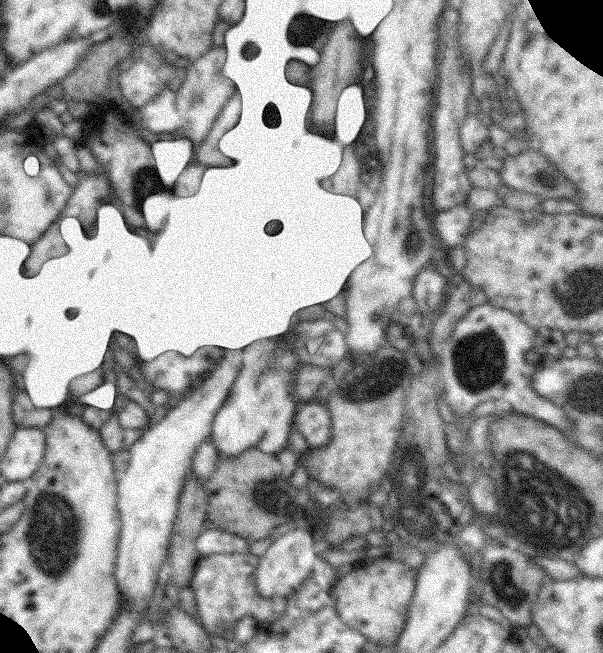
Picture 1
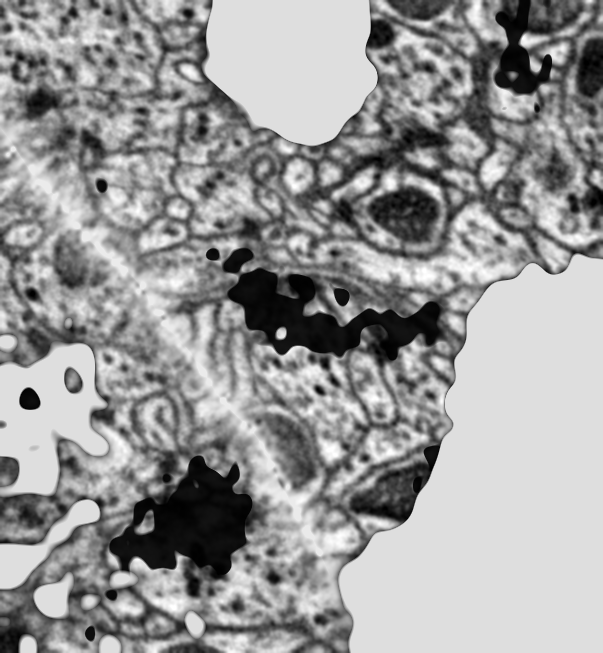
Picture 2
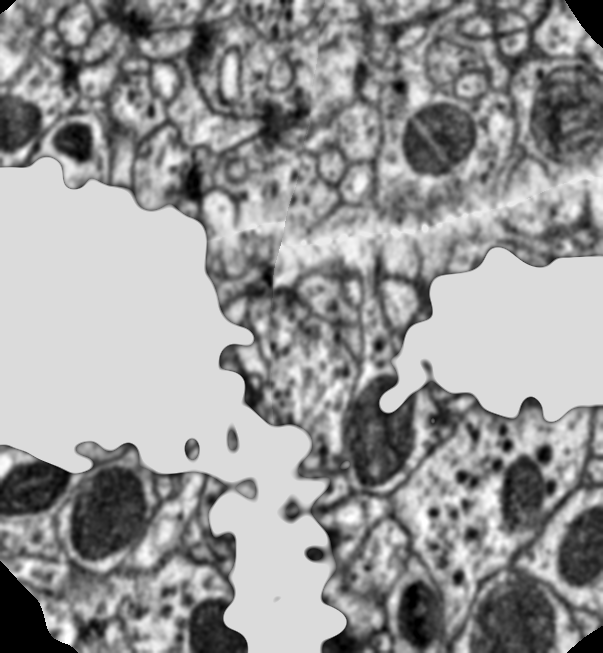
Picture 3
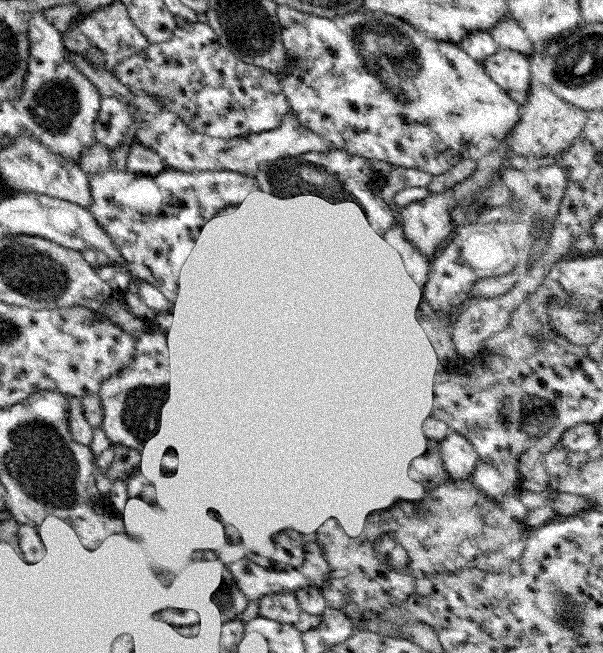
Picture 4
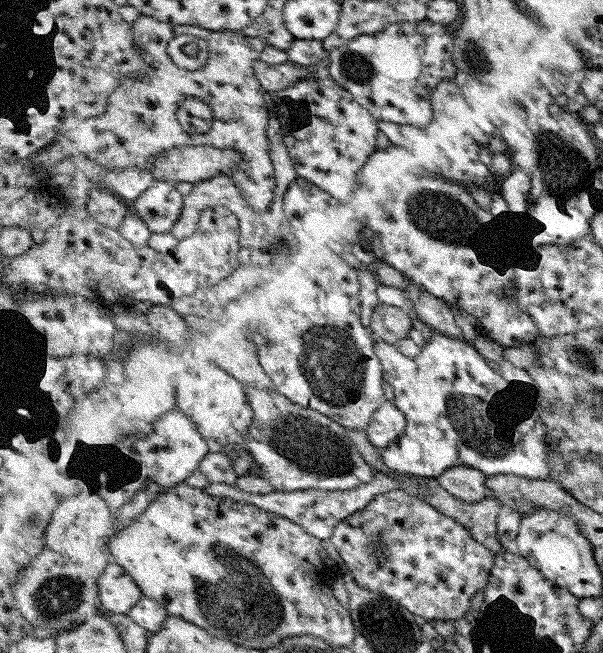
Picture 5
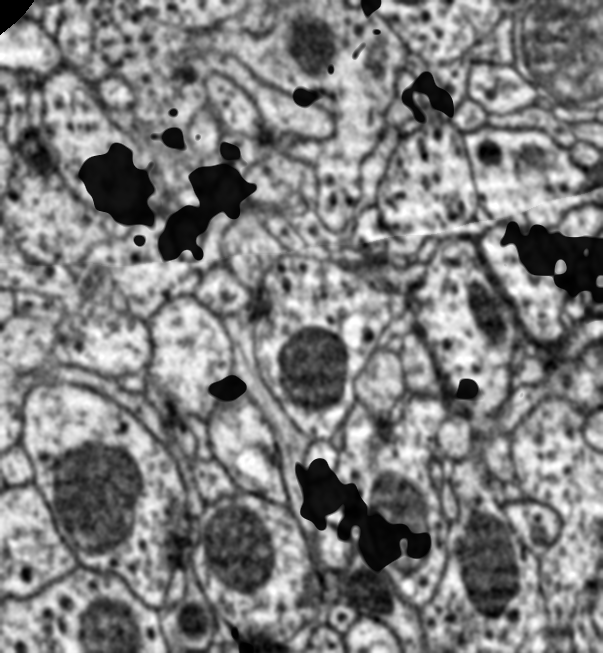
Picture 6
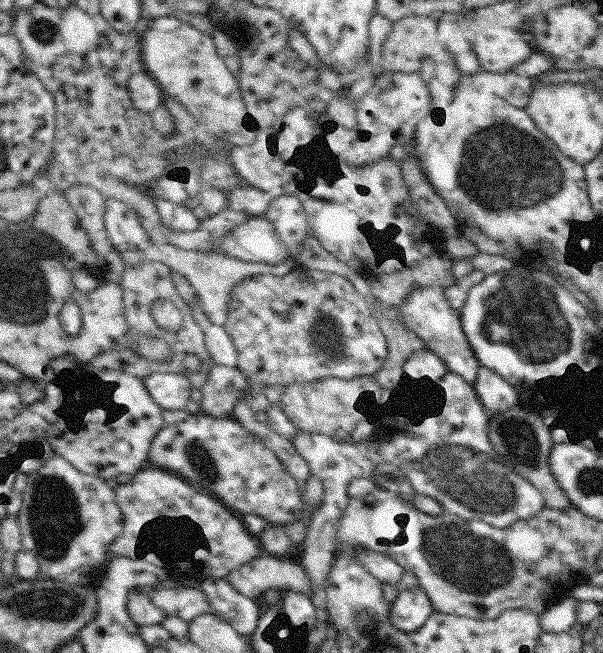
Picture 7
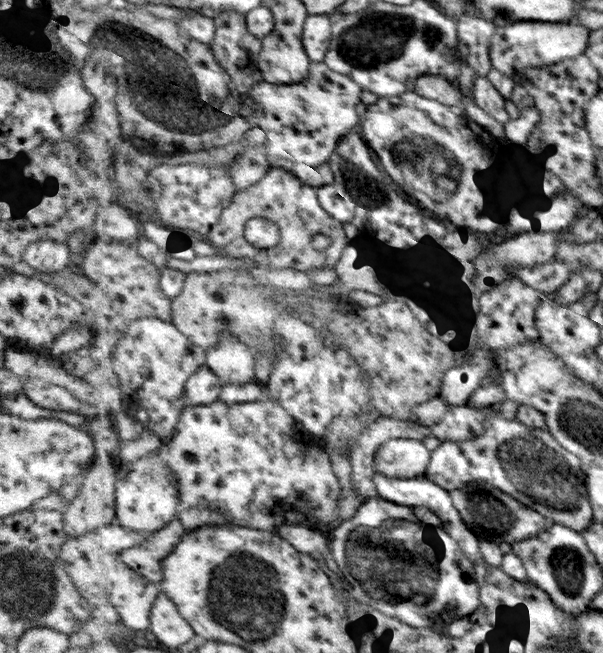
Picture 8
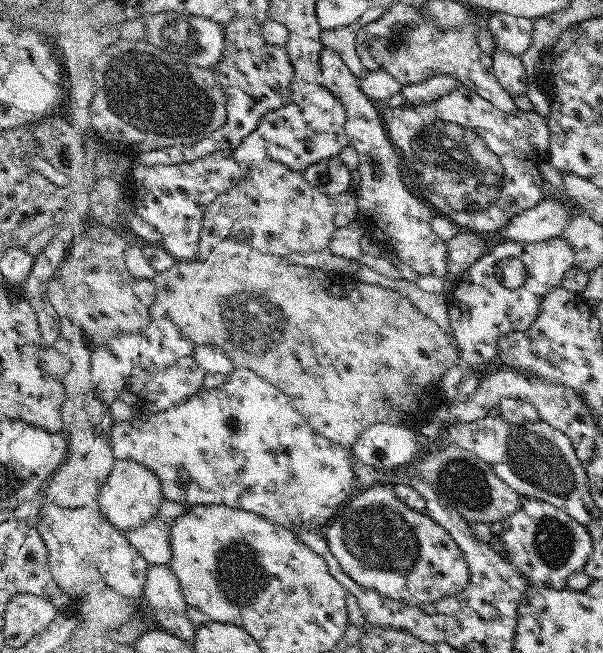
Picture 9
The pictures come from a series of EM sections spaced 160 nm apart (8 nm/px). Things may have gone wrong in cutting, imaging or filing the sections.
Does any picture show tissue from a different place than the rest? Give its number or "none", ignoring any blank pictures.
1

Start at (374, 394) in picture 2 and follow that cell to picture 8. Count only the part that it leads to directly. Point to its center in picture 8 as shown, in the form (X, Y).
(402, 458)

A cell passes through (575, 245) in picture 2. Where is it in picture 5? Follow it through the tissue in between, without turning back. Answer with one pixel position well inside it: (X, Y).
(557, 149)

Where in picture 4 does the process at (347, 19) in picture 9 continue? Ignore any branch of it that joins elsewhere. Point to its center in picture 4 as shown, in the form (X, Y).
(283, 640)

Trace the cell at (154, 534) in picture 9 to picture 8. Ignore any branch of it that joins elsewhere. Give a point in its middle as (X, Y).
(147, 558)

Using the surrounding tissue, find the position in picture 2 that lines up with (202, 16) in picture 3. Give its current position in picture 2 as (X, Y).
(196, 22)

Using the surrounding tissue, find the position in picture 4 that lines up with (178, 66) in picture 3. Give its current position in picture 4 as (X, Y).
(336, 604)

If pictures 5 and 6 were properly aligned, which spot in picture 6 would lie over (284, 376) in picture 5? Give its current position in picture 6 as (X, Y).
(266, 354)

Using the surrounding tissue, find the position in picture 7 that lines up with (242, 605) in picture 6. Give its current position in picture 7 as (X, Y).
(575, 339)

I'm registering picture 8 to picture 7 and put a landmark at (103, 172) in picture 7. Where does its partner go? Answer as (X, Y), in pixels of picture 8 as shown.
(105, 186)

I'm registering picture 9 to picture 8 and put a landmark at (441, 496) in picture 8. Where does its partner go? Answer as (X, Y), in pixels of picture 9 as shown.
(430, 476)

